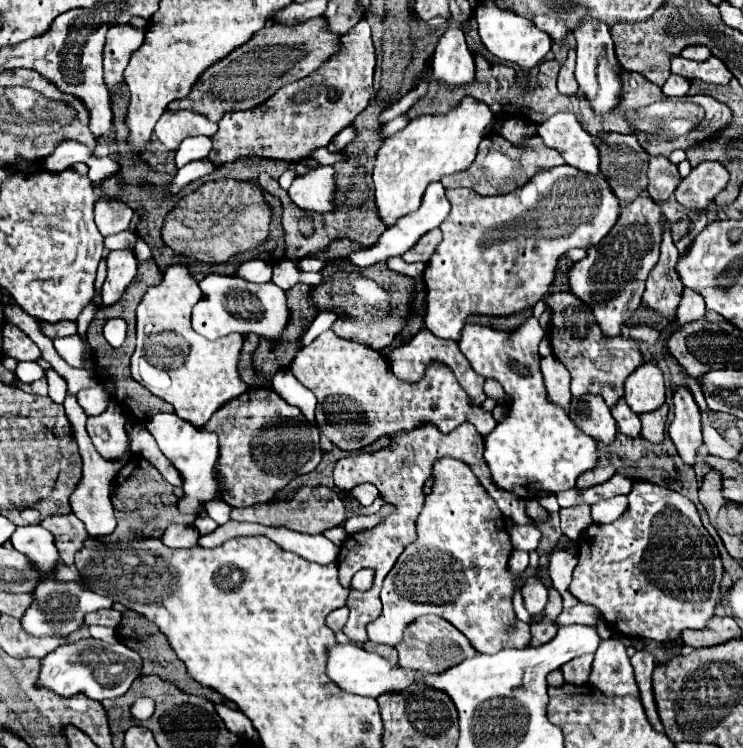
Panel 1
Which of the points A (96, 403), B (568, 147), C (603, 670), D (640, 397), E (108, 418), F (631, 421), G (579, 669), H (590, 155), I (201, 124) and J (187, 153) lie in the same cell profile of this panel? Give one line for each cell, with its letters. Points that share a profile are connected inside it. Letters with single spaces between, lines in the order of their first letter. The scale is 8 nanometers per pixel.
A
B H
C
D
E
F
G
I
J

